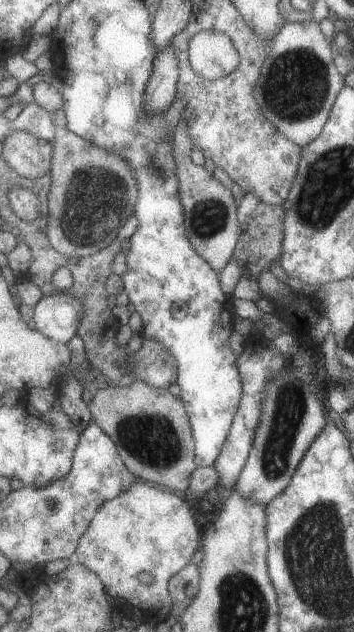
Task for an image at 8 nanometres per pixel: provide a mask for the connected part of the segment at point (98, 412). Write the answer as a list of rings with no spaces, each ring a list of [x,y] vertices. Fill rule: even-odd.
[[[134,379],[133,383],[125,388],[112,385],[101,387],[95,392],[89,406],[93,421],[98,422],[98,425],[116,442],[123,460],[132,473],[142,480],[157,485],[163,484],[178,493],[190,493],[193,474],[199,468],[199,464],[196,461],[197,447],[191,416],[180,396],[170,393],[168,387],[159,388],[144,380]]]

